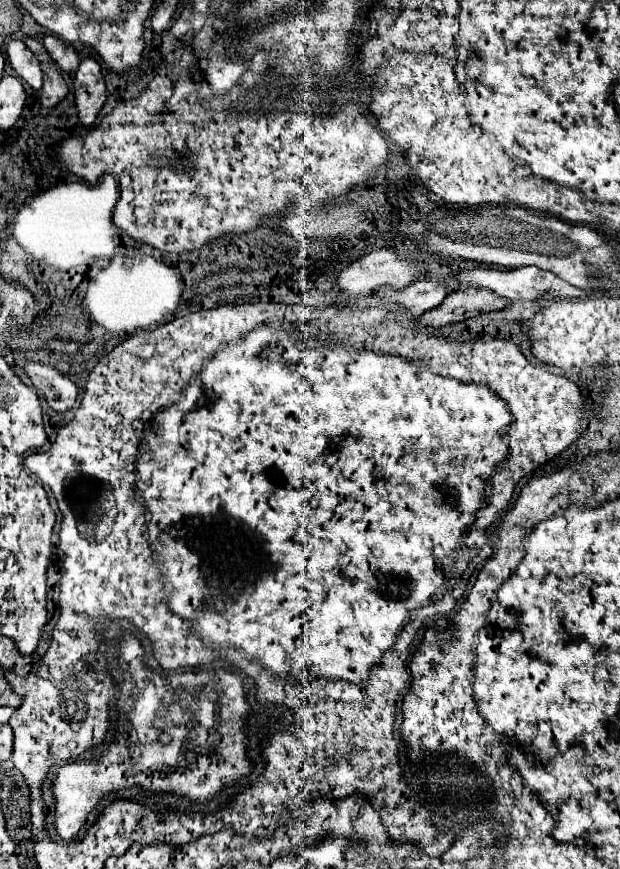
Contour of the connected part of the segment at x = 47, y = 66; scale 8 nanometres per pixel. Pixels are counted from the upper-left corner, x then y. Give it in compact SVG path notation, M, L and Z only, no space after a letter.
M25 37L25 45L35 53L35 57L41 63L43 69L43 89L41 89L41 105L43 107L55 107L65 95L67 95L67 83L61 77L61 71L57 63L47 55L47 49L41 41L33 37Z

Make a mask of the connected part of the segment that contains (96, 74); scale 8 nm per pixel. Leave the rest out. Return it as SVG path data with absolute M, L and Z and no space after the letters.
M85 57L75 73L75 103L83 125L91 125L105 103L105 79L101 65L93 57Z

